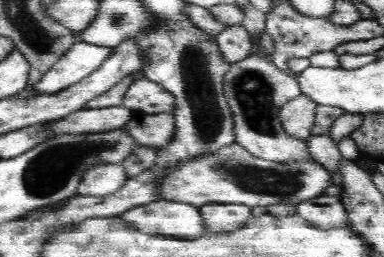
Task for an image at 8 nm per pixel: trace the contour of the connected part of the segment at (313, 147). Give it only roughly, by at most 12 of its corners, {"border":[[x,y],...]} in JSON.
{"border":[[310,135],[308,150],[341,188],[337,143],[328,135]]}

